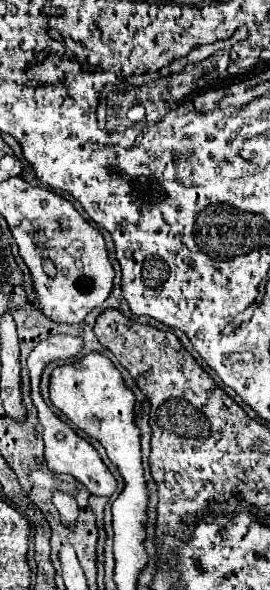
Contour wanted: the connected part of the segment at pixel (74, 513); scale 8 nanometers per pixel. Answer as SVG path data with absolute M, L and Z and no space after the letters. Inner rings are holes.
M56 490L56 492L52 492L52 504L56 506L56 510L60 512L60 522L62 522L62 526L64 528L68 528L68 530L74 530L74 526L76 526L76 518L78 518L78 504L76 504L76 498L74 496L70 496L70 494L66 494L66 492L60 492L60 490Z

